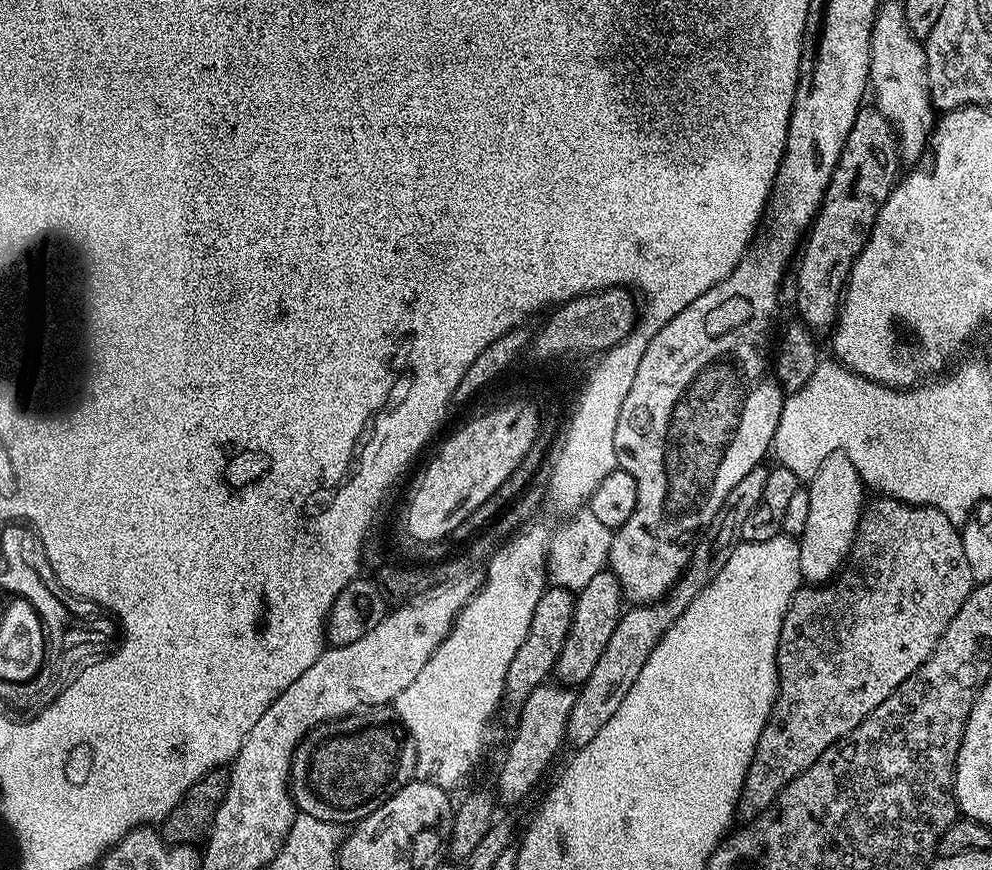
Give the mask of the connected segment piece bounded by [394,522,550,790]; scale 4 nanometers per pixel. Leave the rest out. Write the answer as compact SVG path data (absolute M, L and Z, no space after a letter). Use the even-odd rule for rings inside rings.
M532 522L521 528L492 553L486 564L488 573L484 576L484 585L481 588L479 585L473 591L471 599L460 611L448 636L434 650L426 666L422 666L418 677L395 698L395 715L414 742L417 780L425 780L439 788L453 790L452 788L458 787L475 770L476 763L484 756L488 723L491 722L496 707L501 707L504 698L506 670L510 670L510 662L514 662L518 646L526 642L530 618L534 618L534 606L538 606L538 598L542 598L546 587L550 532L536 523Z

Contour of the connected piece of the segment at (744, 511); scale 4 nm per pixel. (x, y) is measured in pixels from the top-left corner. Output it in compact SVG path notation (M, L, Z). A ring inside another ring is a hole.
M767 467L752 468L750 474L745 474L734 485L734 490L726 494L726 499L719 506L714 518L696 539L696 544L692 548L692 557L680 575L680 581L664 597L655 600L652 604L629 607L621 615L618 626L614 628L614 634L610 636L610 642L606 642L606 650L602 650L602 658L598 658L598 666L590 670L590 678L586 678L576 692L576 701L570 710L564 735L569 749L584 748L586 742L590 742L590 738L594 738L594 734L598 734L598 730L602 730L602 726L606 726L606 722L614 718L614 710L618 710L618 706L622 706L622 698L630 694L630 686L634 686L634 678L638 678L646 658L650 658L656 643L663 638L666 630L670 630L670 626L674 626L674 622L678 622L686 606L690 606L690 602L698 598L700 591L716 577L718 570L726 566L726 558L730 558L732 550L741 541L742 522L746 522L746 518L752 516L752 511L758 506L758 502L762 502L762 490L766 490L768 474Z

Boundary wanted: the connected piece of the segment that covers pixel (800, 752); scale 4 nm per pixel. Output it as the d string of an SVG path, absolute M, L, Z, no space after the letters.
M883 494L872 499L869 499L863 506L858 530L852 540L852 549L848 551L847 561L839 575L826 584L801 586L792 595L792 601L784 615L782 630L778 638L778 650L776 651L778 673L776 701L766 718L766 726L762 726L762 734L758 738L758 746L754 746L754 758L750 762L750 770L746 774L746 782L742 786L738 805L738 816L739 819L742 818L741 821L751 822L760 813L767 812L771 804L776 801L776 795L790 781L806 771L811 764L818 762L820 755L830 746L834 746L834 742L838 742L843 736L850 734L850 730L854 730L874 709L882 706L882 702L886 702L886 698L890 698L890 694L894 694L894 690L898 690L898 686L902 686L902 682L906 682L906 678L910 678L910 674L914 674L914 670L918 670L918 666L922 666L922 662L926 662L926 658L930 658L930 654L936 648L936 643L940 641L940 635L946 630L946 626L952 621L954 614L958 614L962 602L966 602L966 598L972 592L974 581L970 574L970 562L966 562L966 550L962 550L961 529L953 524L950 518L946 518L946 514L942 514L942 510L921 504L907 504Z

